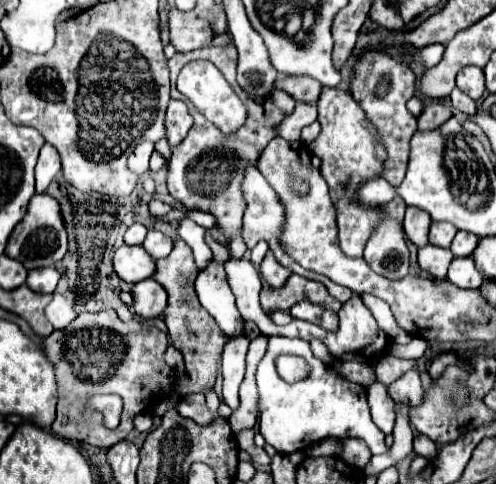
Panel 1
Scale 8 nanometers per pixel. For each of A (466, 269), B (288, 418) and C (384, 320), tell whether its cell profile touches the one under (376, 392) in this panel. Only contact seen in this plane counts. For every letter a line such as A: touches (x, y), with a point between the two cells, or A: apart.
A: apart
B: touches (371, 414)
C: apart

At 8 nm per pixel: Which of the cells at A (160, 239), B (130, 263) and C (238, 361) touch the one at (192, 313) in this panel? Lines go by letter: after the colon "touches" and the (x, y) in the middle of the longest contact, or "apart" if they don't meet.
A: touches (167, 255)
B: touches (156, 268)
C: touches (223, 347)

